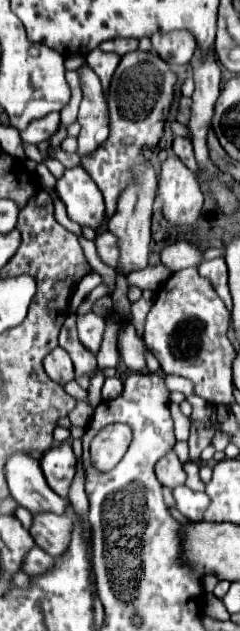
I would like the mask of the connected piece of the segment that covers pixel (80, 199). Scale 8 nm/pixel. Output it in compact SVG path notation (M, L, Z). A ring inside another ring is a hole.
M81 166L65 170L63 178L57 180L57 194L65 202L73 222L93 230L101 228L107 218L103 196Z

